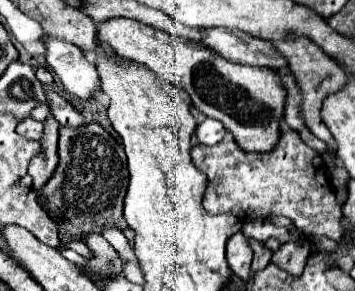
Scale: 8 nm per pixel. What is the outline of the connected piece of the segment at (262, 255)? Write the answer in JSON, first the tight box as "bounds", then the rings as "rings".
{"bounds":[249,238,271,272],"rings":[[[249,238],[249,246],[251,246],[251,250],[253,250],[253,264],[251,264],[251,270],[253,270],[253,272],[259,272],[259,270],[263,270],[263,268],[269,264],[271,250],[267,250],[267,248],[263,246],[263,242],[253,240],[253,238]]]}

